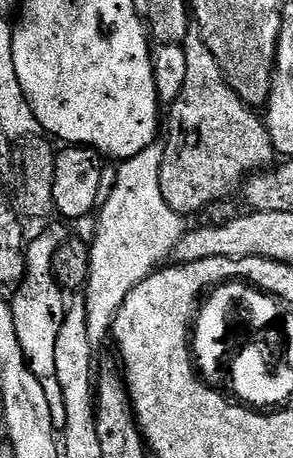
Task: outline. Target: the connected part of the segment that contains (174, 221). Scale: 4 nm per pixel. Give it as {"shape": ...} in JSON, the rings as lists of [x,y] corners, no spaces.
{"shape":[[[162,143],[144,147],[144,151],[140,151],[135,157],[125,158],[119,164],[122,166],[114,177],[114,186],[111,189],[109,186],[97,210],[98,230],[94,233],[94,241],[89,242],[90,284],[84,293],[88,311],[88,339],[95,351],[101,350],[101,345],[111,340],[114,316],[120,311],[124,299],[128,299],[130,292],[165,262],[162,261],[165,257],[169,258],[173,254],[176,243],[188,228],[187,218],[181,213],[172,211],[172,207],[164,203],[164,191],[160,191],[160,163],[163,159],[164,144]]]}

